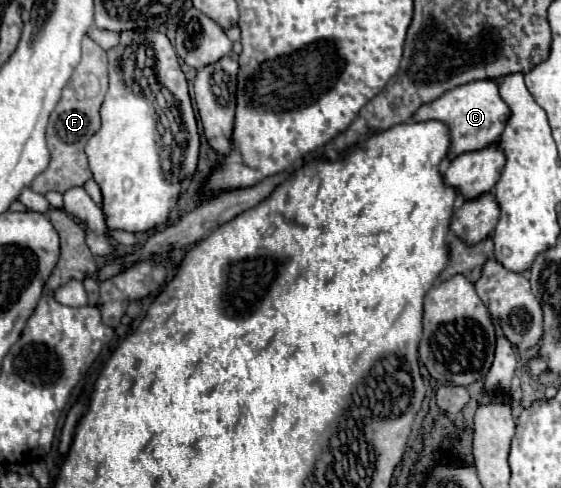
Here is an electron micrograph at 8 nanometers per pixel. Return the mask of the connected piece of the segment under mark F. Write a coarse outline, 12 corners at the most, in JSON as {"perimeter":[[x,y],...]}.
{"perimeter":[[83,39],[47,127],[51,163],[31,185],[65,193],[91,179],[85,145],[99,131],[107,51]]}

